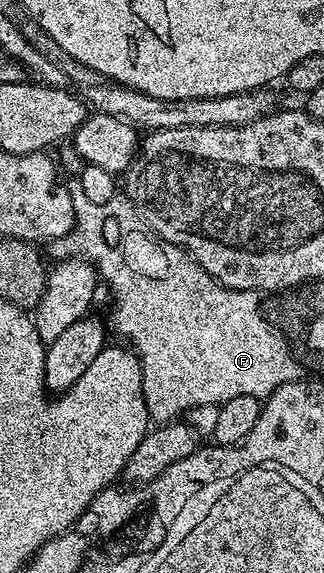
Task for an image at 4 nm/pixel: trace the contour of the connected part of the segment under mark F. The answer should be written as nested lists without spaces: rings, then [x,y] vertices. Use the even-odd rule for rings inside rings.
[[[77,180],[68,181],[66,188],[73,200],[77,234],[83,237],[83,242],[87,245],[86,257],[95,267],[98,277],[104,283],[107,281],[107,286],[111,289],[111,298],[115,301],[115,311],[112,312],[111,318],[115,321],[120,336],[128,338],[132,342],[130,345],[133,347],[134,353],[139,356],[139,363],[143,369],[143,399],[147,405],[147,417],[152,423],[174,422],[180,416],[183,416],[187,406],[211,406],[210,408],[215,408],[225,400],[233,400],[233,396],[257,396],[263,400],[274,390],[281,388],[281,384],[287,384],[287,378],[294,377],[294,362],[288,357],[287,350],[284,349],[284,345],[280,343],[275,333],[272,333],[263,322],[259,321],[259,315],[255,312],[255,298],[252,298],[251,294],[234,293],[227,286],[216,282],[209,276],[209,272],[205,272],[205,268],[201,268],[199,263],[186,250],[159,237],[151,229],[143,215],[137,212],[137,207],[130,197],[116,196],[113,200],[105,200],[105,204],[93,204],[93,200],[88,200],[85,192],[81,192],[81,184]]]

